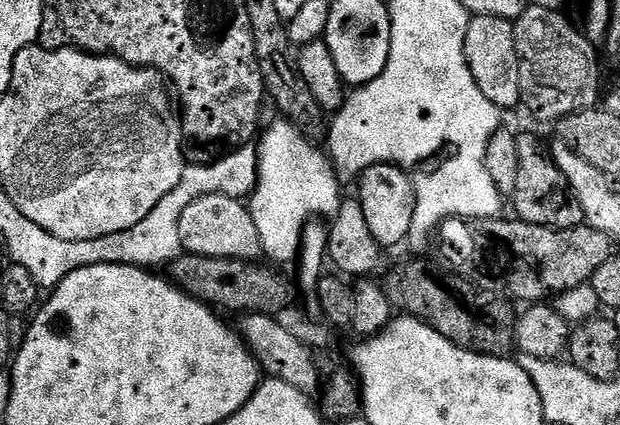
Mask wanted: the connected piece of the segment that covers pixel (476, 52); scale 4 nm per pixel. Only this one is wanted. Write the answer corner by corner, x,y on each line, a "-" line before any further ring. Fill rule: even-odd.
472,16
466,30
464,53
478,90
482,90
496,108
507,110
520,104
520,63
513,21
497,16

